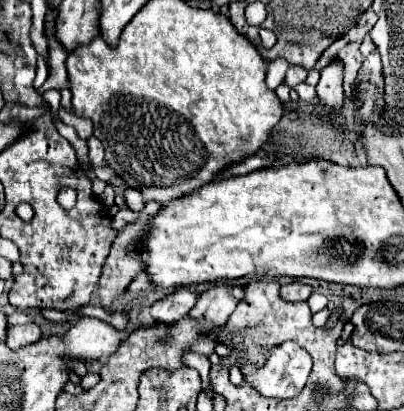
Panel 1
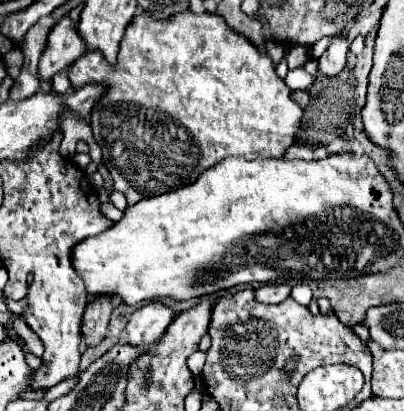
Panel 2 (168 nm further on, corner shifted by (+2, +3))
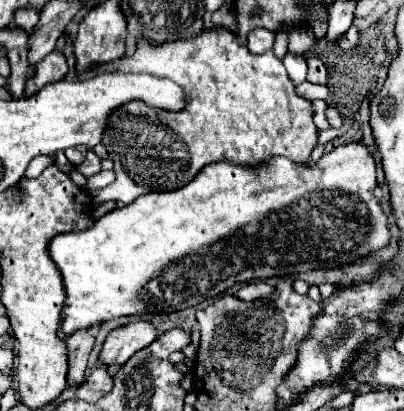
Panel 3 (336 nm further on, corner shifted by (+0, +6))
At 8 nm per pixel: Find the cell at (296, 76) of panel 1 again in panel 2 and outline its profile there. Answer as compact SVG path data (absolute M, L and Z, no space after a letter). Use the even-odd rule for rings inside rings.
M291 45L291 47L287 47L285 59L287 59L287 63L289 63L289 69L303 67L303 65L309 61L309 57L311 57L311 53L309 53L309 49L303 47L303 45Z

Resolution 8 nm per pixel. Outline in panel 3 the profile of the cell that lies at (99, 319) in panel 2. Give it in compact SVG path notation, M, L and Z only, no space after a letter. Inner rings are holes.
M77 330L65 340L69 352L69 372L67 372L69 386L85 382L85 368L87 368L87 358L93 348L93 342L95 342L93 330Z

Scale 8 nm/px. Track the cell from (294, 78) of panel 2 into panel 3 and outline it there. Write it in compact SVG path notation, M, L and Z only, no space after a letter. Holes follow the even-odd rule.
M285 54L285 58L281 60L289 72L289 78L293 80L293 84L301 84L307 78L307 62L303 56L295 56L295 54Z

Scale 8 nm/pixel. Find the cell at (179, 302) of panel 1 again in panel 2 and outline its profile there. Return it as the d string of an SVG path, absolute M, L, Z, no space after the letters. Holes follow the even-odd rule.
M151 301L143 305L131 315L127 323L129 343L149 347L153 341L157 341L167 331L173 317L175 317L175 311L171 311L171 307L159 301Z

